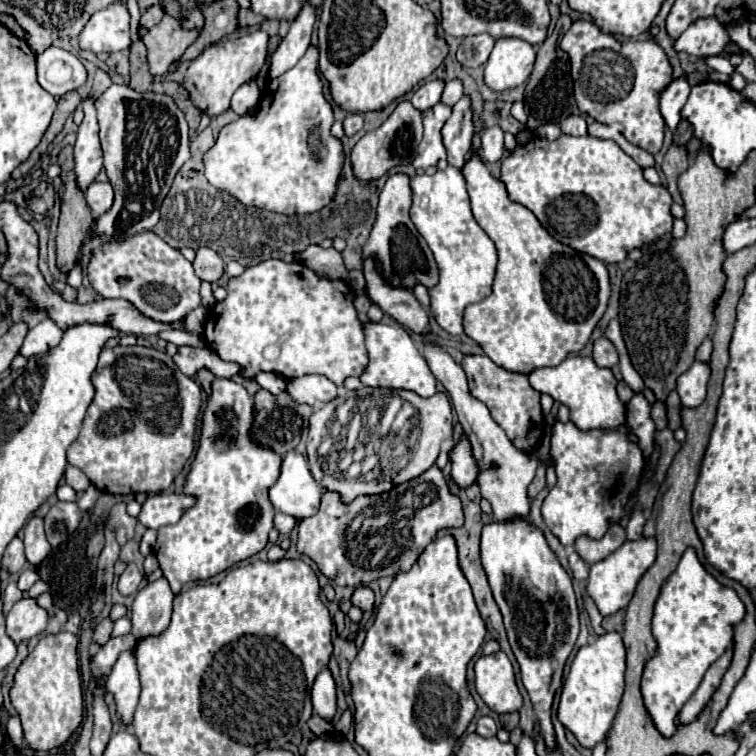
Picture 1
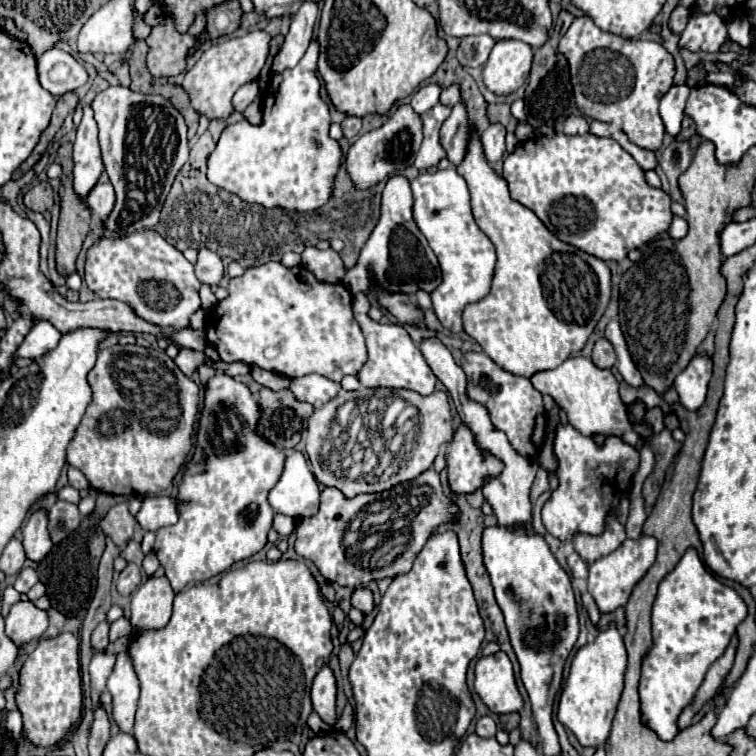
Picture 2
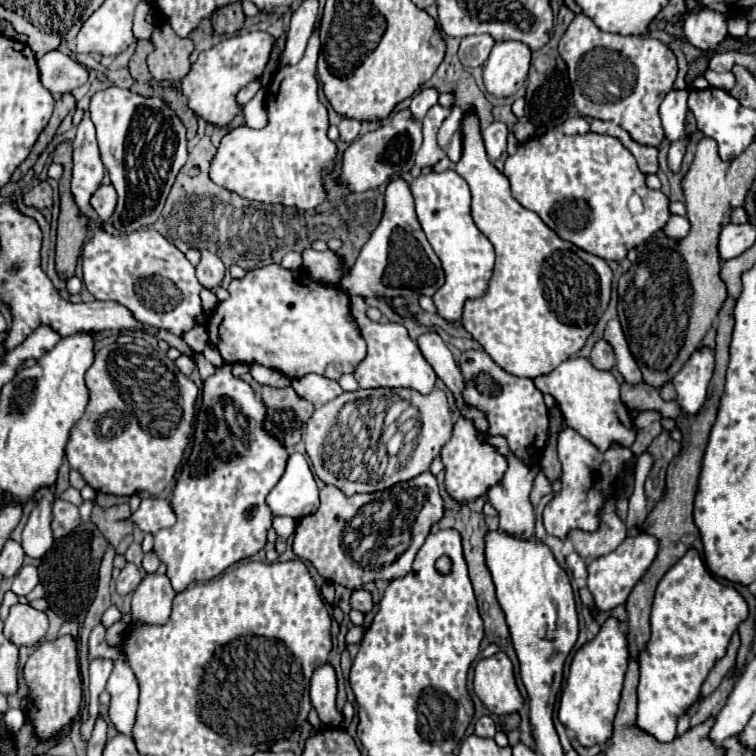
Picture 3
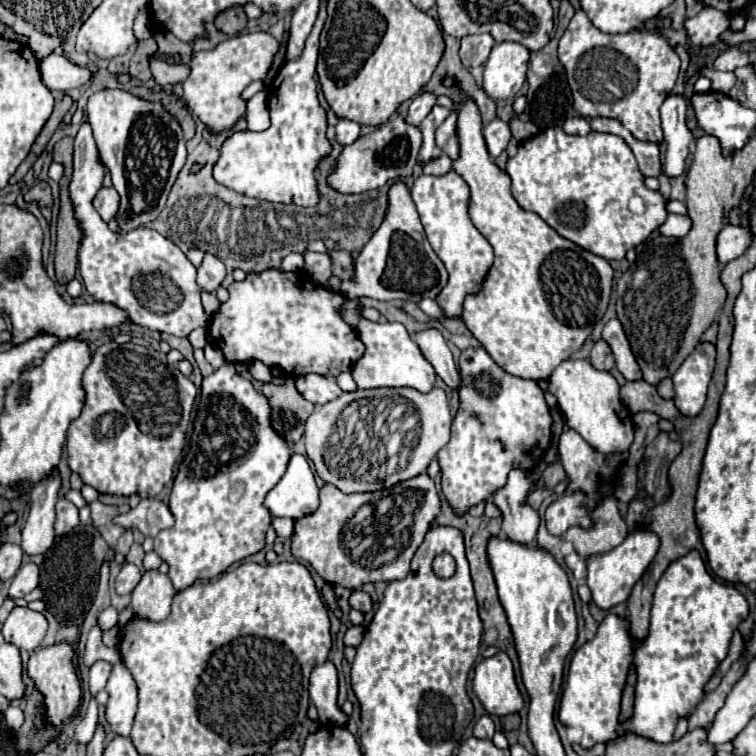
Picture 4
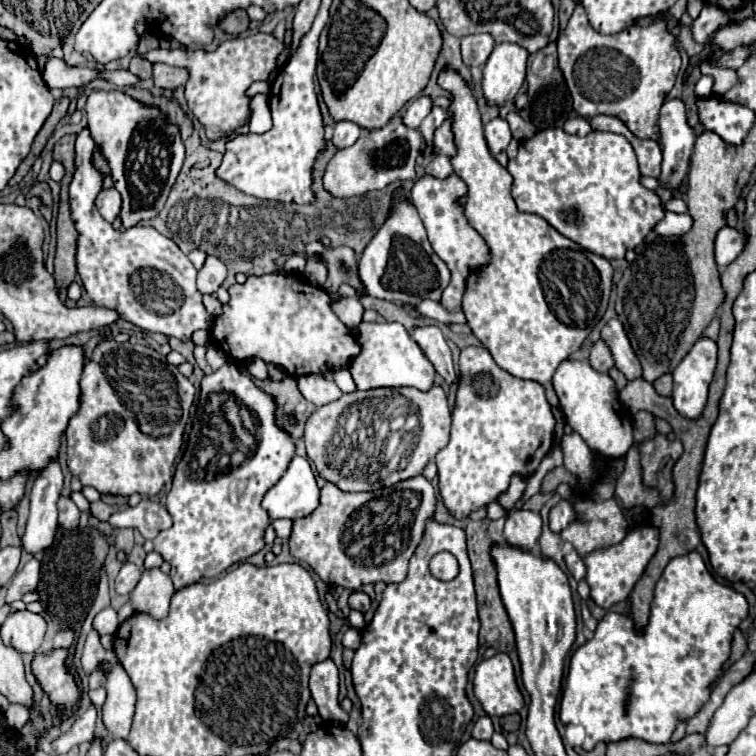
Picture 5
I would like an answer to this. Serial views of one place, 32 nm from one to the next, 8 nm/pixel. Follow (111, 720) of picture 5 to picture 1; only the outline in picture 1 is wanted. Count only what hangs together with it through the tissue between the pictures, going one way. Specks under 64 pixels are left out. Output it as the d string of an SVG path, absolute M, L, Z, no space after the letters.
M126 650L118 656L112 672L108 674L106 690L114 694L116 698L116 710L120 720L130 722L132 714L138 704L140 696L140 680L138 680L138 668L136 668L136 656L132 656L132 650Z

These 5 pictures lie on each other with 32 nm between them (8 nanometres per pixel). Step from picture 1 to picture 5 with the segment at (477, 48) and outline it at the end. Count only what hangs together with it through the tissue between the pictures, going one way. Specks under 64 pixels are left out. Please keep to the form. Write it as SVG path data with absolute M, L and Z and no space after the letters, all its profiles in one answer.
M474 34L462 38L462 60L466 66L482 66L494 48L494 40L488 34Z

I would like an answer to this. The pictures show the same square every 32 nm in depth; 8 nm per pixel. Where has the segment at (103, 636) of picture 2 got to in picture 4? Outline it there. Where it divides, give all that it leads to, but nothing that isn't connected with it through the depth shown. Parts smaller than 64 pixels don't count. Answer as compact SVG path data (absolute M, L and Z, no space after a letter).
M94 626L88 634L88 642L86 642L86 654L84 654L84 664L92 666L96 660L102 658L120 658L120 654L116 652L116 648L108 648L102 642L102 630L98 626Z

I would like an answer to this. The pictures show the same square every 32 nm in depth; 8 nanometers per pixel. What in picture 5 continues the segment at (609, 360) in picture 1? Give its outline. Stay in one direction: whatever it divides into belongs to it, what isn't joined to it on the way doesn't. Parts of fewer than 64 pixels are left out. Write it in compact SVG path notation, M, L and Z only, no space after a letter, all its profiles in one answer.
M598 340L598 342L592 346L590 366L592 366L594 370L598 370L598 372L608 372L610 368L614 368L612 352L610 352L610 348L604 344L604 340Z

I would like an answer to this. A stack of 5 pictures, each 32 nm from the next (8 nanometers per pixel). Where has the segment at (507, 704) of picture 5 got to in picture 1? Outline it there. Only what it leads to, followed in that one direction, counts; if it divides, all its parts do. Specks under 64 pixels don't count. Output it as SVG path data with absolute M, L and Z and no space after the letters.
M504 652L480 656L474 664L476 692L498 714L516 712L522 706L522 694L516 686L514 668Z

